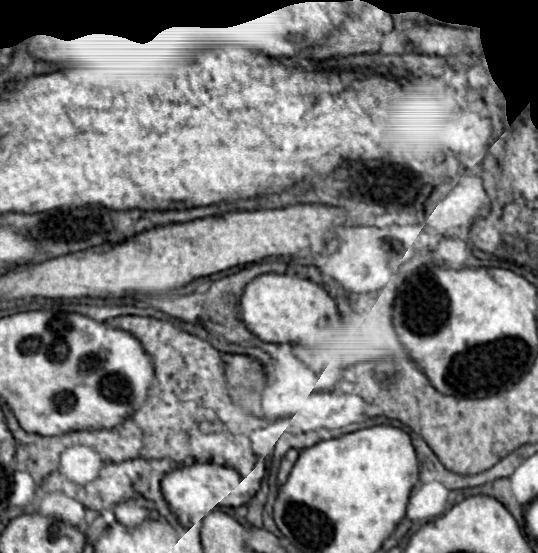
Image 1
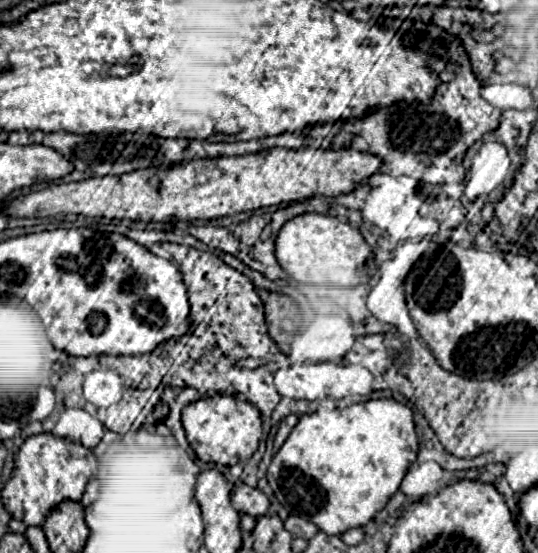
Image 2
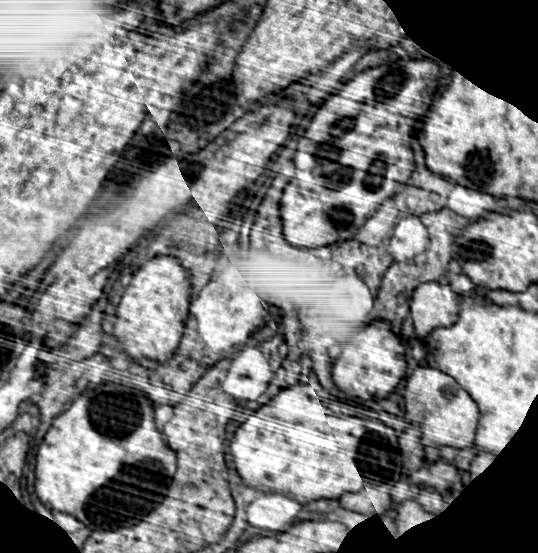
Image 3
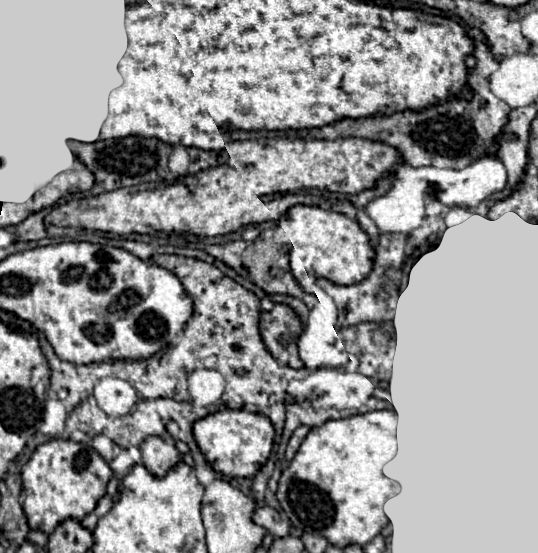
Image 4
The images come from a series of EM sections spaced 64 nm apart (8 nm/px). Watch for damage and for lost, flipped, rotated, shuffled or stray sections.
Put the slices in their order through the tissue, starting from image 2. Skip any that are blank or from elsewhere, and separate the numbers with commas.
2, 1, 4, 3

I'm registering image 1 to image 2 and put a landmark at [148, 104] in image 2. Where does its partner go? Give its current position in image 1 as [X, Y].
[96, 179]

